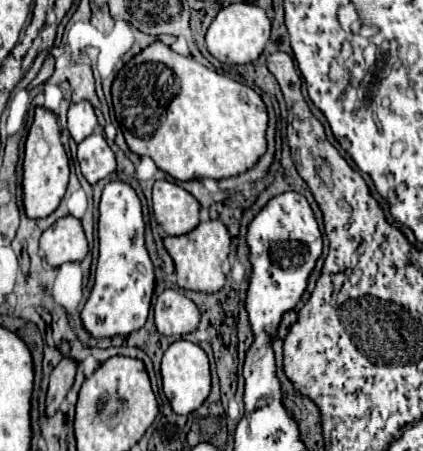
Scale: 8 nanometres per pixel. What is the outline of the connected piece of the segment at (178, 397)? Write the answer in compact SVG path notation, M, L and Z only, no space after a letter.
M186 339L174 341L162 357L160 373L162 373L162 389L172 403L172 409L178 415L188 415L188 413L196 411L210 395L210 381L212 381L210 361L208 361L206 351L192 341L186 341Z

